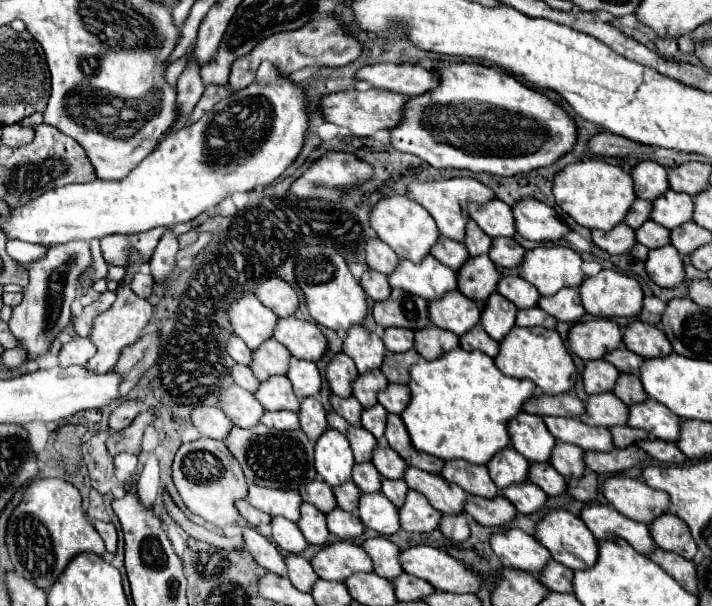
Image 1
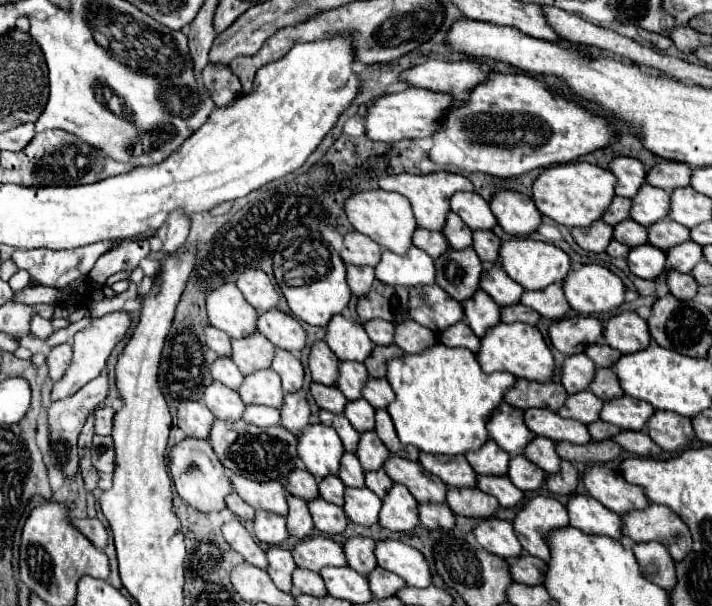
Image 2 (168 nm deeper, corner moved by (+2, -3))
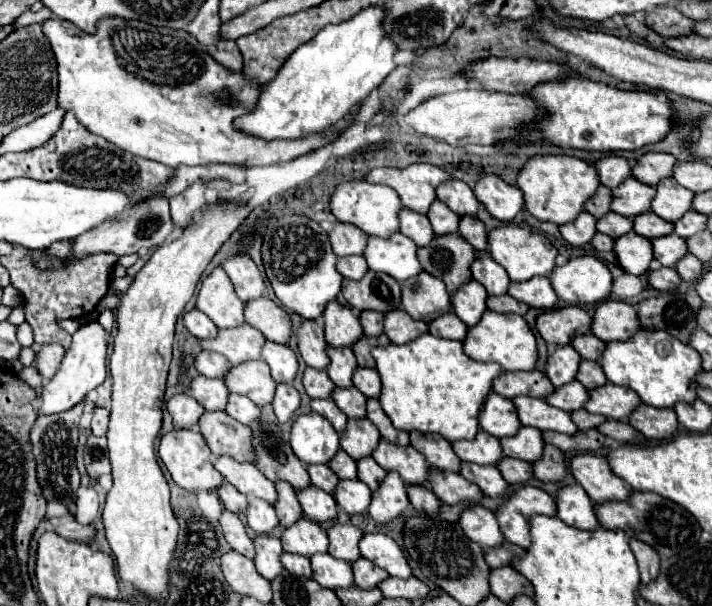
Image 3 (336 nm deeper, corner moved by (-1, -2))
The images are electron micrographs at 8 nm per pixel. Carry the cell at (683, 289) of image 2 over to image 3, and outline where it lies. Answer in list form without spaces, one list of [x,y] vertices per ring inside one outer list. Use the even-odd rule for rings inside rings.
[[[657,268],[657,270],[653,270],[651,276],[649,276],[649,284],[651,284],[655,290],[671,292],[671,290],[675,290],[675,288],[681,284],[681,276],[677,274],[675,268]]]

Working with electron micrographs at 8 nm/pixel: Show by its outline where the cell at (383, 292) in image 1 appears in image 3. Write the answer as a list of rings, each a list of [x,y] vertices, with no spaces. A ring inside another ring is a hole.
[[[349,256],[349,258],[339,258],[337,260],[337,270],[349,280],[359,280],[367,274],[369,266],[367,266],[363,256]]]

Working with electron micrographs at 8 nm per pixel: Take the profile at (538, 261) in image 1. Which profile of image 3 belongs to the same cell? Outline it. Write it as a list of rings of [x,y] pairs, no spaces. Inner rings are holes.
[[[505,226],[489,232],[489,254],[507,270],[513,282],[525,282],[533,276],[551,276],[551,272],[555,270],[557,248],[543,234],[519,226]]]

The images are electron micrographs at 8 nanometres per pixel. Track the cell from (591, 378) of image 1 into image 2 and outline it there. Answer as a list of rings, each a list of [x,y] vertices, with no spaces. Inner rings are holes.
[[[570,355],[564,359],[562,367],[560,367],[560,381],[562,387],[568,393],[578,393],[588,389],[588,383],[594,379],[594,363],[584,355]]]

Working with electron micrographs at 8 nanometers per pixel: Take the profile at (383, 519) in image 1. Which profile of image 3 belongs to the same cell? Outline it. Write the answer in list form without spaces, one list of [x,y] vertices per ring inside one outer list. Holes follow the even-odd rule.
[[[341,480],[333,494],[339,508],[347,514],[367,514],[373,492],[361,480]]]

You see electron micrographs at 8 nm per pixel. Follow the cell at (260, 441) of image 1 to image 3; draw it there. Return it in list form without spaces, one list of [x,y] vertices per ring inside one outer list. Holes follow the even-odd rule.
[[[205,412],[199,420],[199,430],[213,456],[229,456],[249,464],[255,462],[253,430],[227,412]]]

